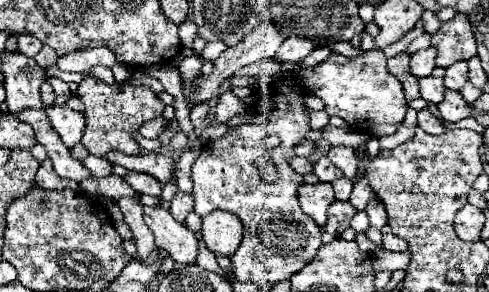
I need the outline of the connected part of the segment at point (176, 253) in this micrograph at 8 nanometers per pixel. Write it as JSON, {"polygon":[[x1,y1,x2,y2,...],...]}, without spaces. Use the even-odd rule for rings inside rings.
{"polygon":[[144,205,144,223,152,229,156,247,168,251,174,261,194,265,198,239,182,223,176,223,168,209]]}

